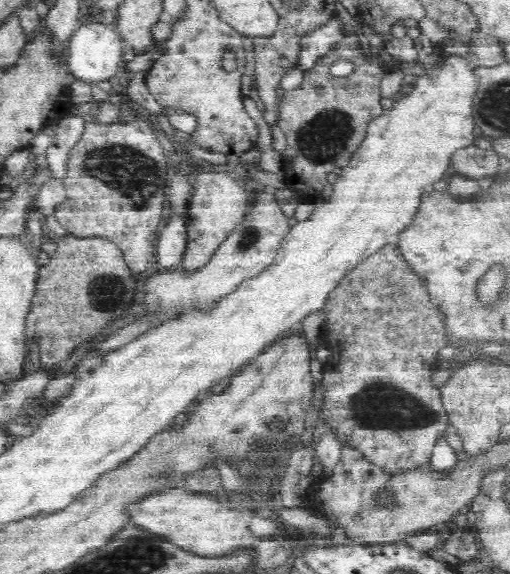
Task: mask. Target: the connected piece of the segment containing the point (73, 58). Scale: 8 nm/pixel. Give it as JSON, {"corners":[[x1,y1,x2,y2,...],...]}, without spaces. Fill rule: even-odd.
{"corners":[[89,22,85,26,77,26,68,41,67,65,75,79,97,83,115,76,121,58,122,39,115,24]]}

